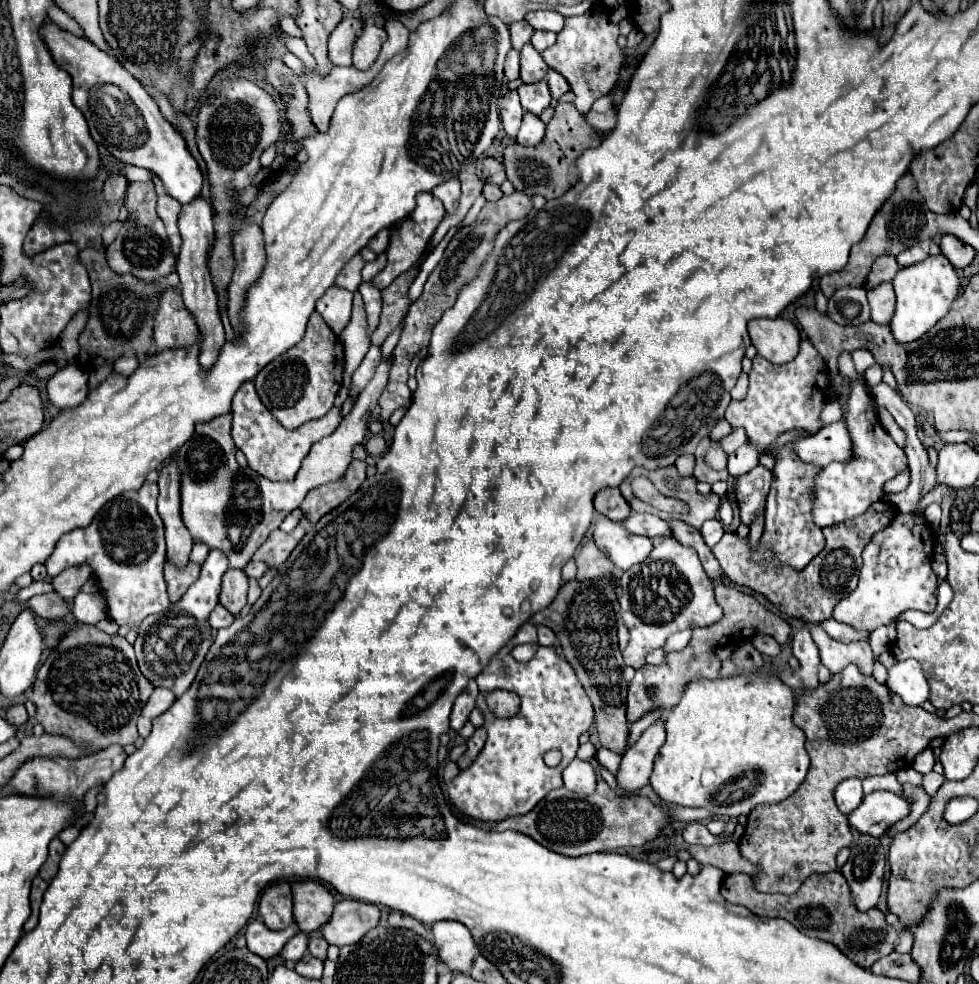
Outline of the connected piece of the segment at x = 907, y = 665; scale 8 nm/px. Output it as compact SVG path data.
M896 662L888 670L888 688L908 706L922 706L930 698L928 680L918 662Z

